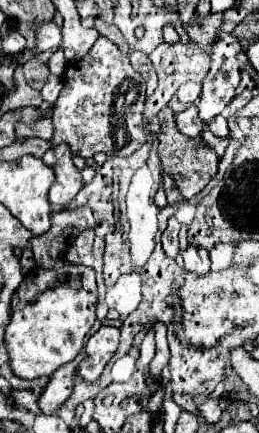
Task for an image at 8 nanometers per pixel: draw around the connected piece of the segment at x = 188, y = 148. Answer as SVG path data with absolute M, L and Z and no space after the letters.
M162 110L158 114L158 118L160 118L160 134L158 134L160 146L158 146L158 152L160 152L160 160L162 160L162 170L168 172L174 178L174 184L180 190L182 198L186 198L186 200L194 198L208 184L208 180L216 176L218 156L214 154L212 148L200 146L198 138L190 140L190 138L184 138L184 134L180 134L176 130L176 122L174 122L174 112L172 110Z

